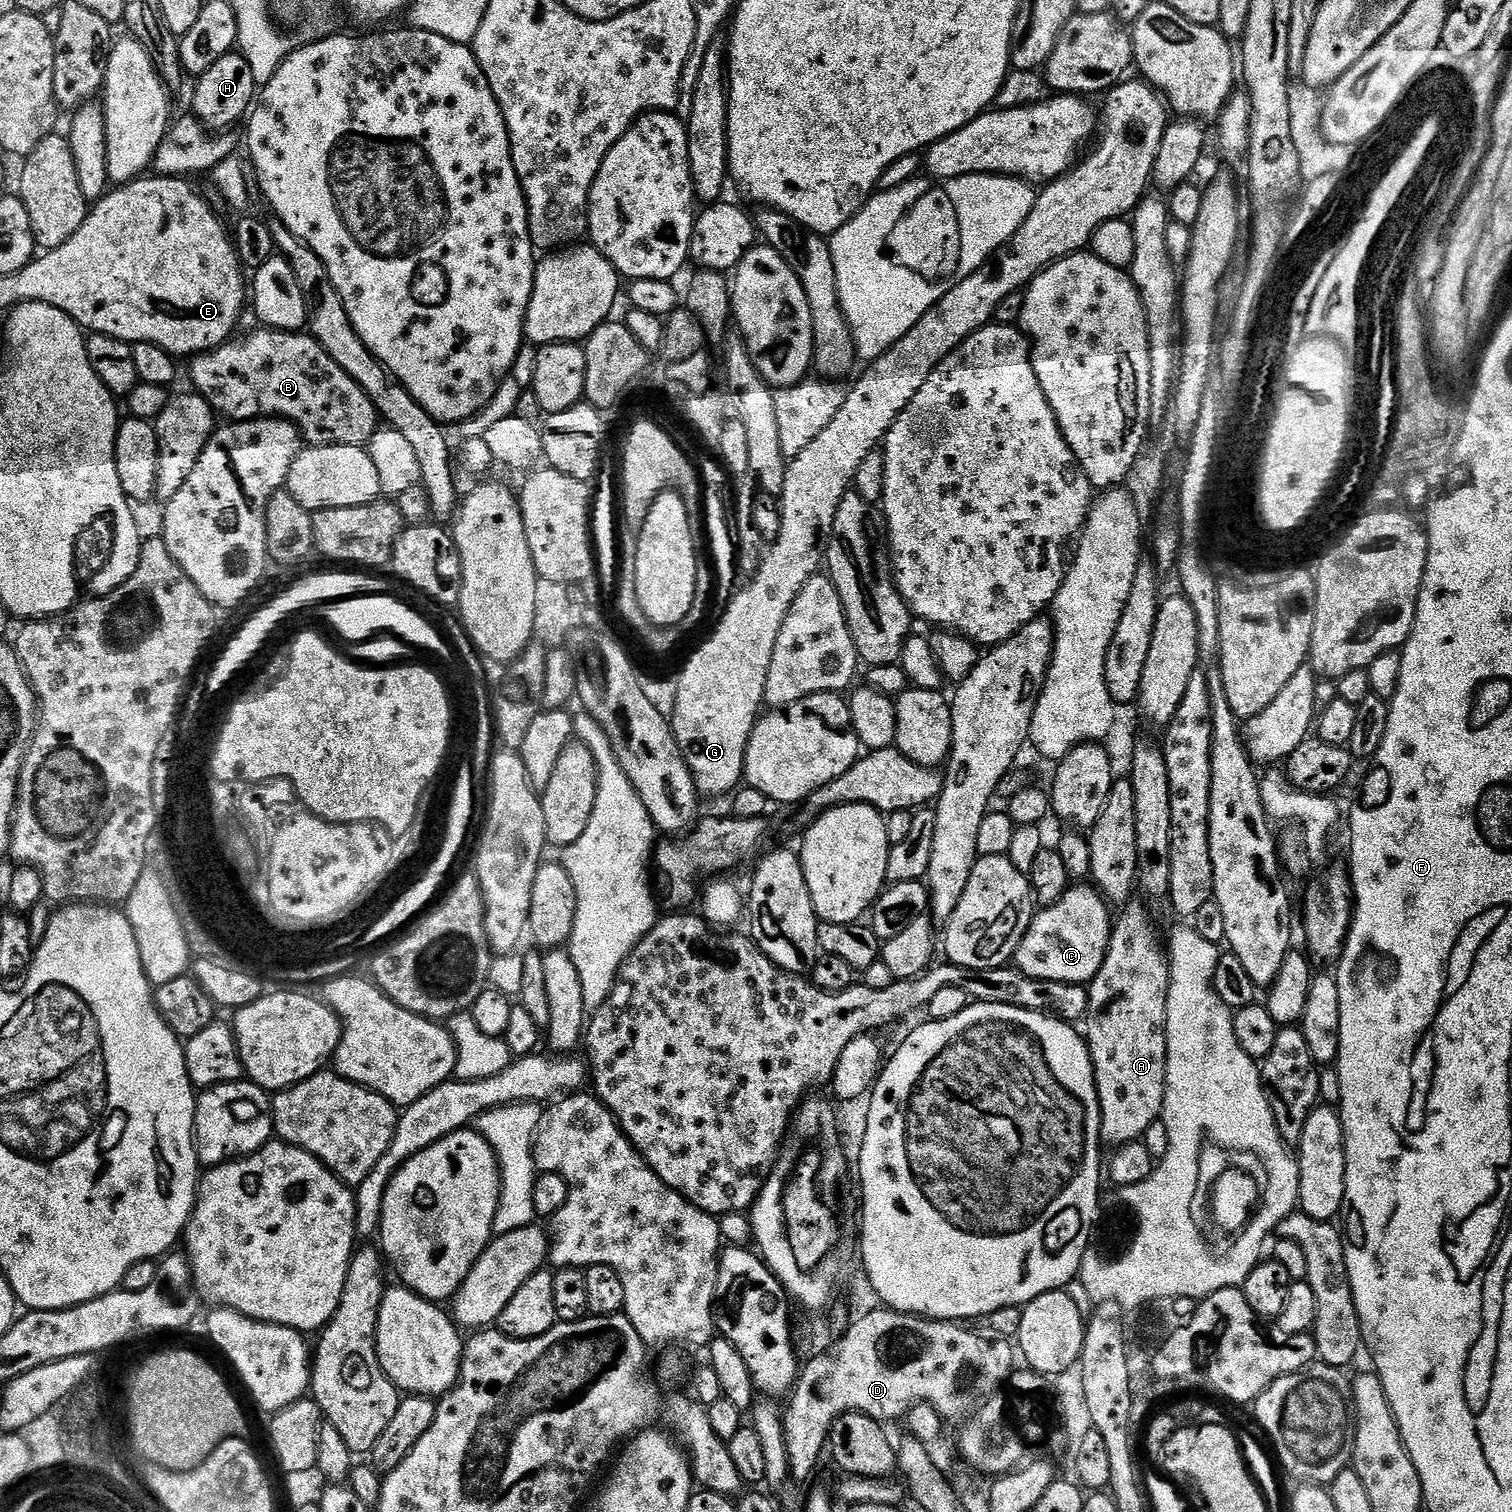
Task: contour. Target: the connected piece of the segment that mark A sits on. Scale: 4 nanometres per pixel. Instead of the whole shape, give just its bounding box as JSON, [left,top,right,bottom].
[1086,902,1168,1146]

